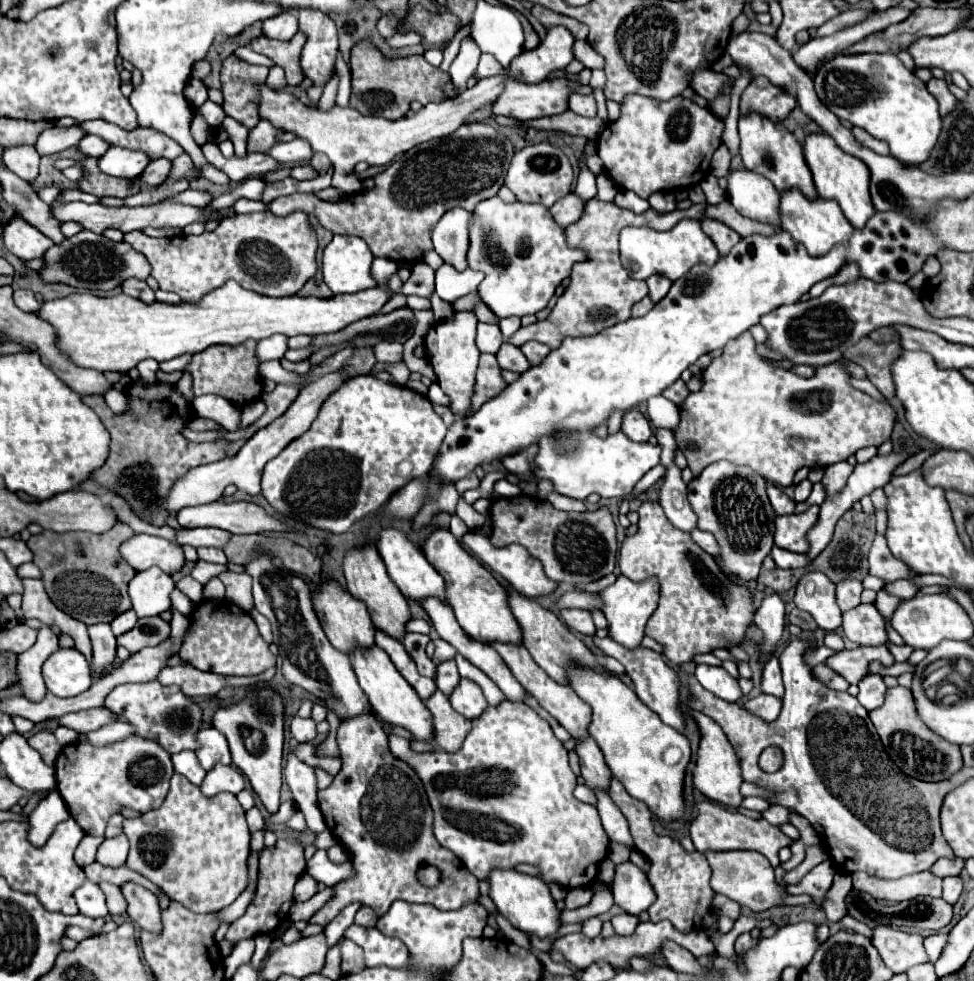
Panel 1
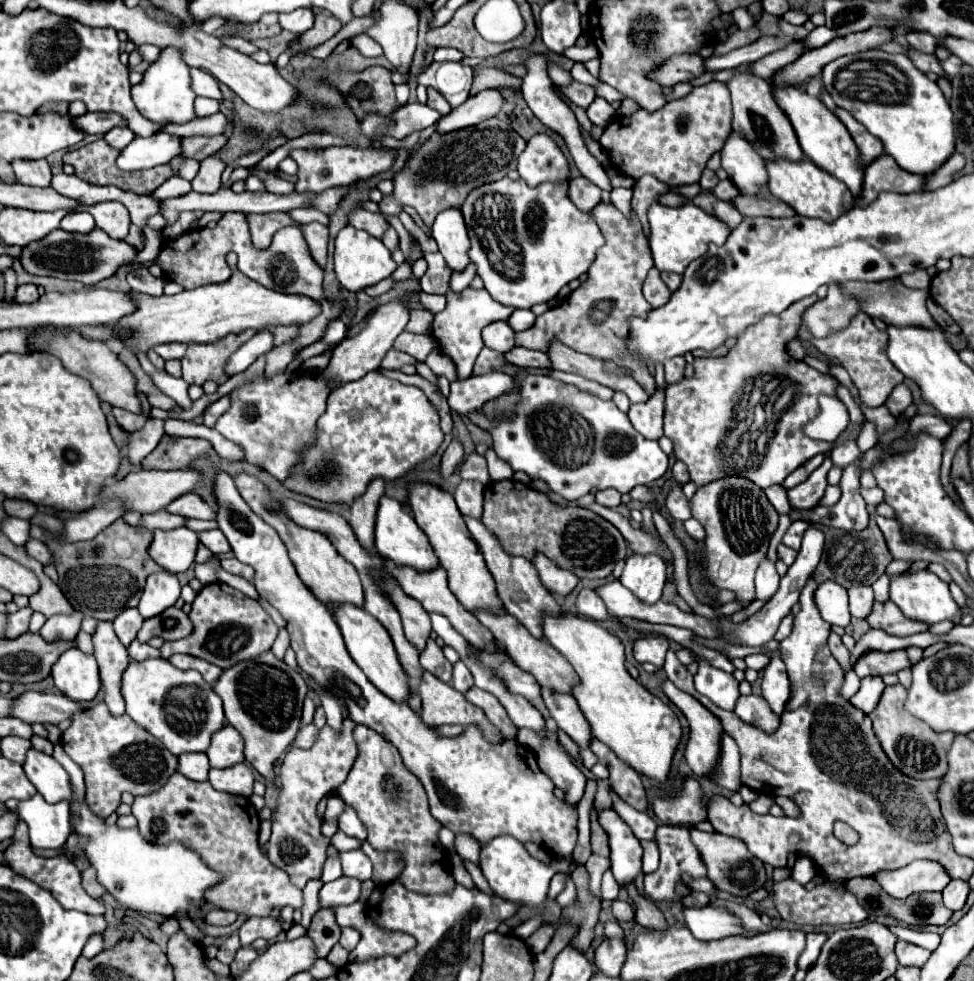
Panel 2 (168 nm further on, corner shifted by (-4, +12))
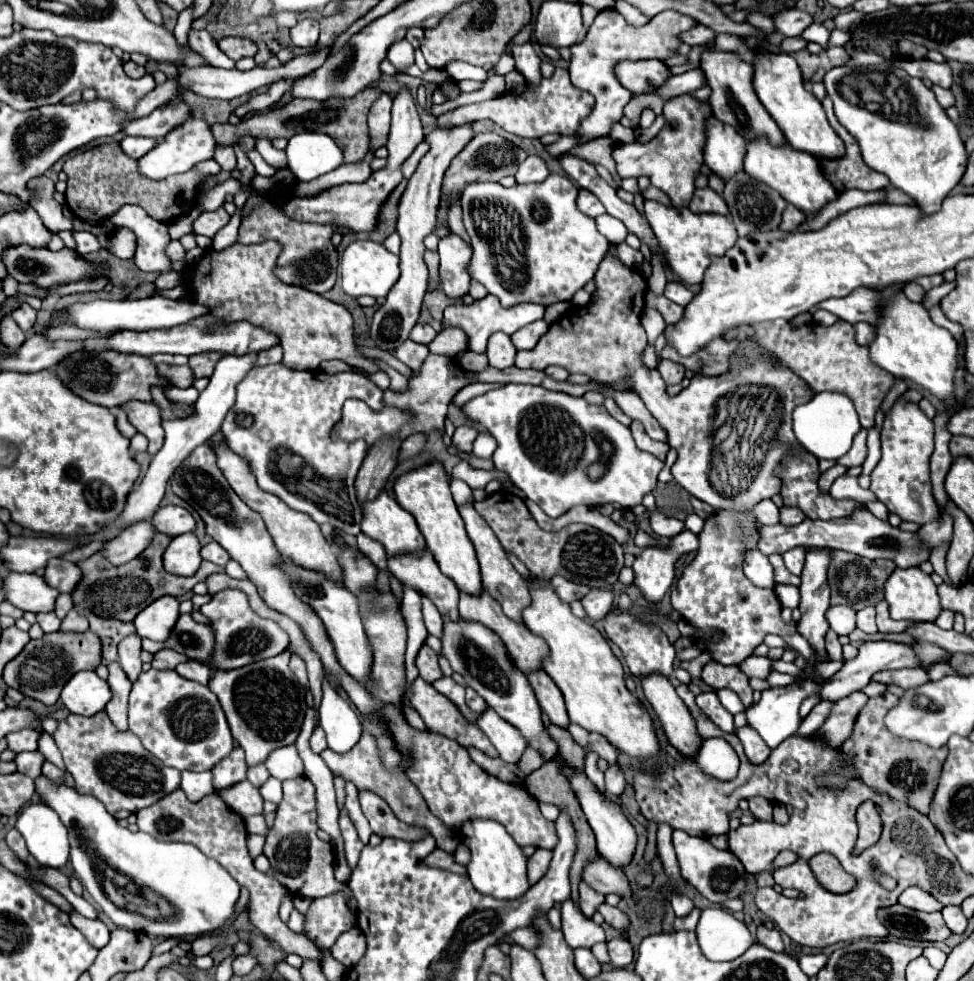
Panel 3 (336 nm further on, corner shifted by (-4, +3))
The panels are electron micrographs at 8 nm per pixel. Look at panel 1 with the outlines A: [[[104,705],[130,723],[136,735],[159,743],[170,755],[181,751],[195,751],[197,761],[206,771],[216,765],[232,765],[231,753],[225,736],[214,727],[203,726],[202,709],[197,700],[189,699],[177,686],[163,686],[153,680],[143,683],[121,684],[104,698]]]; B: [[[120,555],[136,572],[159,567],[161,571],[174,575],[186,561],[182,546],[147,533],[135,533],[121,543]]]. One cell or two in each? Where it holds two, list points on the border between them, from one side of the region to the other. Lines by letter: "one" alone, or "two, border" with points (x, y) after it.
A: two, border (203, 726), (195, 736), (197, 742), (195, 751)
B: one

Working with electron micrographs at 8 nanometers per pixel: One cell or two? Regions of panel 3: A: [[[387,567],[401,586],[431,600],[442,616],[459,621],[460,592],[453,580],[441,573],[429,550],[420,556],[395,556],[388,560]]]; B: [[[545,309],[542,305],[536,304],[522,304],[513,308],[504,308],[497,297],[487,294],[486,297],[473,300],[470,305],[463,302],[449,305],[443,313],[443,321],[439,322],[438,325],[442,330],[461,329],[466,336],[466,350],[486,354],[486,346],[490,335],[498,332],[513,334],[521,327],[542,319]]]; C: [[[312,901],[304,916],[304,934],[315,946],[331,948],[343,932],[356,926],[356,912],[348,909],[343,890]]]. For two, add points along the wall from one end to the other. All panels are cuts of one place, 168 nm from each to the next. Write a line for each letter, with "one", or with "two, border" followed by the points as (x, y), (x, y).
A: one
B: one
C: one

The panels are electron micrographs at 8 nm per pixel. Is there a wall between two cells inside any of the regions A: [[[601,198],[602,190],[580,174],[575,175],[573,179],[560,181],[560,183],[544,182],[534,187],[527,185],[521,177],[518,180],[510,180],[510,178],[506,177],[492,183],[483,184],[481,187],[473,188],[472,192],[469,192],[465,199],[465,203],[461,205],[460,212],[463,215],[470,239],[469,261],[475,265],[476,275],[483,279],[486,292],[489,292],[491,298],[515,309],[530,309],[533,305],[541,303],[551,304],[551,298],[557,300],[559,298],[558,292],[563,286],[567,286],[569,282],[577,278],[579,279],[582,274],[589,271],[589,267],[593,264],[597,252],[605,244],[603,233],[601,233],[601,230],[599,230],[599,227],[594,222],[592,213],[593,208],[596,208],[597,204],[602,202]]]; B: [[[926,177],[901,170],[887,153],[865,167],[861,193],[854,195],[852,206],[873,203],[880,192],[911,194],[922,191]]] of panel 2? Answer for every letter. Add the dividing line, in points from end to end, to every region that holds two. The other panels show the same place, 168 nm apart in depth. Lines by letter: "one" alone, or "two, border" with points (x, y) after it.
A: two, border (570, 179), (567, 190), (568, 198), (577, 208), (591, 212)
B: one

